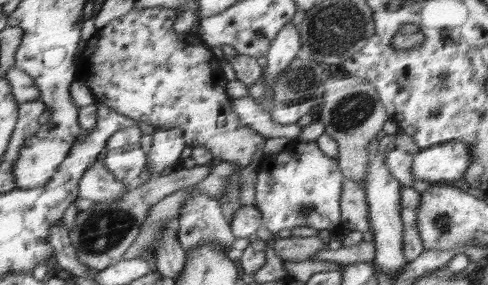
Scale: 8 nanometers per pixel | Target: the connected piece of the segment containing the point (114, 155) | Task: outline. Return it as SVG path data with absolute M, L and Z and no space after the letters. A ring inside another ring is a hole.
M136 143L126 148L109 150L105 163L118 181L134 186L148 167L149 153L142 149L140 143Z

